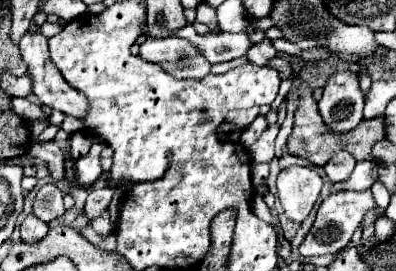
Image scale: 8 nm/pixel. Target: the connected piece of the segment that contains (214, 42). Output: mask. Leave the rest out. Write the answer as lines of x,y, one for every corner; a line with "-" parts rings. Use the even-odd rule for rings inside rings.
187,24
173,33
173,35
185,38
190,42
194,42
196,46
200,46
200,50
206,54
208,62
212,62
212,64
240,58
252,46
248,34
242,34
242,32
238,32
238,34
220,32
220,34
208,34
208,36
202,38
202,36
196,34
192,24

